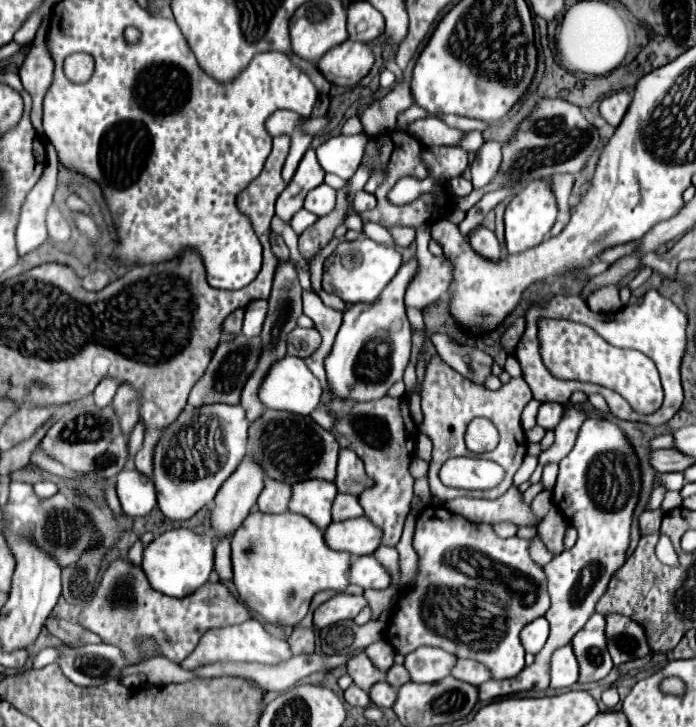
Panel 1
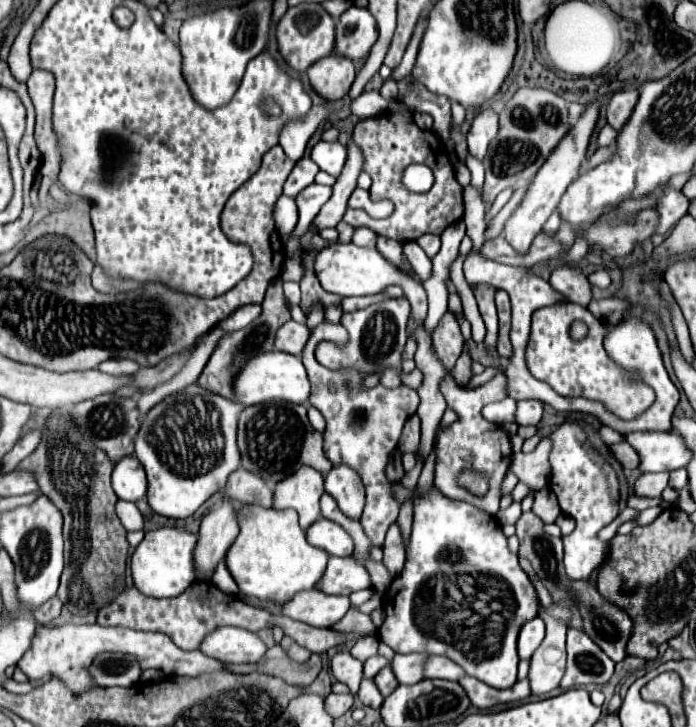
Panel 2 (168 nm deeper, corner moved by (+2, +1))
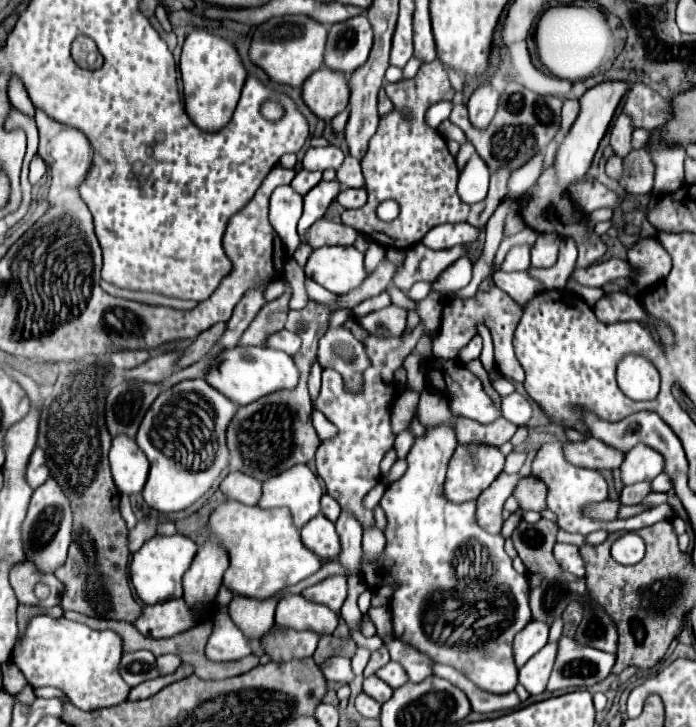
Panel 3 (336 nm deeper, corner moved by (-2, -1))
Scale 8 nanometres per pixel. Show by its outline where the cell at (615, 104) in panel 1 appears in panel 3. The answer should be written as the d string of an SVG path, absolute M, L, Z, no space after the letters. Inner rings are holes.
M636 84L624 96L622 112L630 116L634 128L654 130L666 122L666 116L670 116L670 104L656 92L650 92L644 84Z

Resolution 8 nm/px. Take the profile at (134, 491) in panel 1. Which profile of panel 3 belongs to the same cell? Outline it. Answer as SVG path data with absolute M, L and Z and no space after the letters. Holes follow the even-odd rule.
M112 440L110 468L118 492L132 496L142 492L150 464L134 440Z

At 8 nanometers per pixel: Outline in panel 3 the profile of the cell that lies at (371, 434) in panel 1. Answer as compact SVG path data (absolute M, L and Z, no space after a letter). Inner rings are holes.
M366 336L362 342L372 342L378 348L378 360L372 362L364 372L364 390L360 394L350 394L344 390L344 382L334 368L322 370L322 390L314 400L314 408L324 412L324 416L338 428L338 434L324 440L316 452L316 470L326 484L326 492L338 500L342 508L350 508L364 528L374 528L374 510L366 510L362 500L380 480L380 462L388 450L394 448L396 434L392 434L390 406L396 398L394 392L394 370L402 366L406 352L406 336L398 340L378 340L376 336Z

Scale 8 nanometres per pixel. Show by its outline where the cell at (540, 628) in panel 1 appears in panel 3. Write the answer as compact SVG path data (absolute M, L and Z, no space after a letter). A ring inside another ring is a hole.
M532 620L524 630L520 630L514 638L514 662L516 666L524 666L536 652L540 652L548 642L550 626L546 622Z

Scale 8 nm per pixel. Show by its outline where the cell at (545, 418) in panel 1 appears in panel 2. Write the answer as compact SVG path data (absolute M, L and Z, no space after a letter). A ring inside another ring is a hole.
M518 400L518 410L516 410L516 424L528 426L528 424L538 424L542 418L542 402L540 400Z

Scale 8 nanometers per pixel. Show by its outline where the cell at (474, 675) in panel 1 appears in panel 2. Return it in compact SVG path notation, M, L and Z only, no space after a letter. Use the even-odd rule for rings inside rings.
M428 656L426 658L426 670L424 678L442 678L442 680L458 680L464 676L464 670L458 668L450 658L446 656Z

